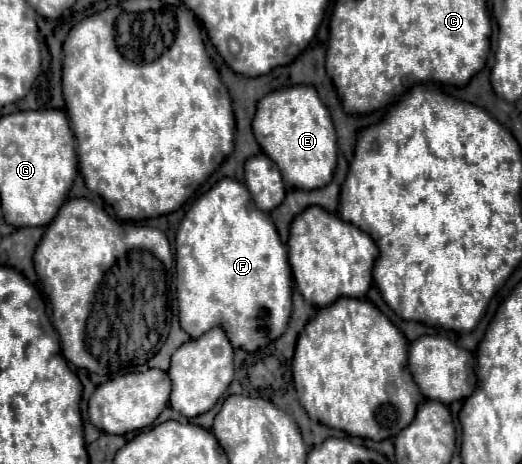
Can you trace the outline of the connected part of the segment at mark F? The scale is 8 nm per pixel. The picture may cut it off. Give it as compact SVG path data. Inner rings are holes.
M229 177L221 179L189 207L175 235L175 269L179 319L189 337L197 339L205 331L221 327L233 347L255 351L285 333L291 315L291 267L287 251L271 217L255 207L247 187L239 181Z

